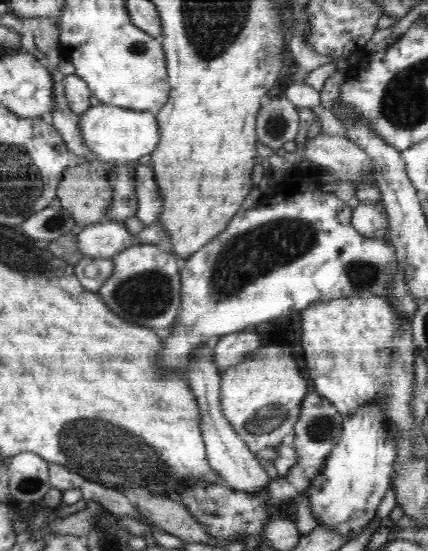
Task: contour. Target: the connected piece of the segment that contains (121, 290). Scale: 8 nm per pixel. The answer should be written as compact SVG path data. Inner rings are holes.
M138 242L112 256L114 273L98 290L98 295L114 314L132 324L151 329L167 328L180 314L181 271L176 260L169 247L162 249Z

